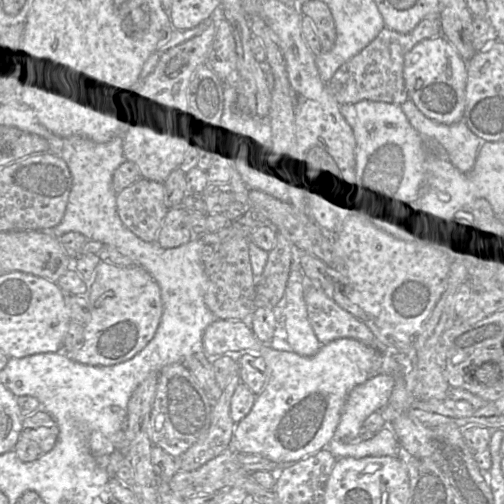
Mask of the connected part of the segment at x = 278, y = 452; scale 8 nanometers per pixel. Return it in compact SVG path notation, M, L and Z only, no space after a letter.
M216 319L204 330L203 351L207 357L259 353L266 364L266 383L256 395L250 412L233 431L230 448L238 453L258 454L277 464L292 464L326 449L340 421L348 394L357 385L379 374L380 353L351 338L322 344L313 356L301 356L292 350L277 350L253 334L239 320Z

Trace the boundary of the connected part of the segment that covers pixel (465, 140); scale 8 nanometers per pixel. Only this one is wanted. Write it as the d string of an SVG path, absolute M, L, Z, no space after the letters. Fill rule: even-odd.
M411 100L401 104L401 108L419 134L435 139L445 148L449 161L457 169L464 173L473 169L485 140L475 135L463 120L453 124L439 123L426 117Z

